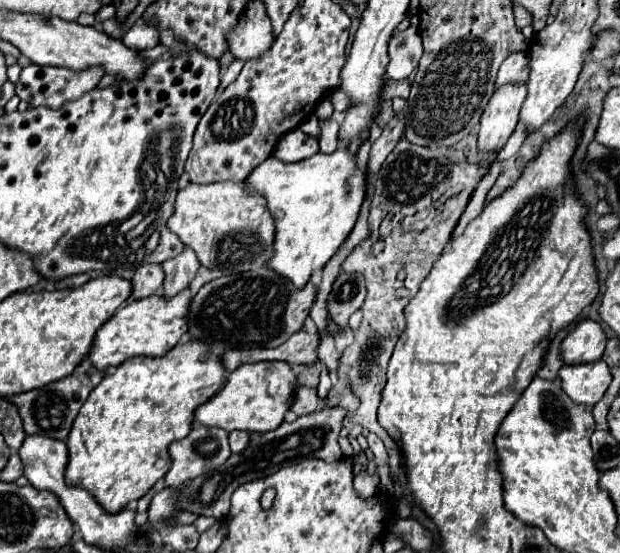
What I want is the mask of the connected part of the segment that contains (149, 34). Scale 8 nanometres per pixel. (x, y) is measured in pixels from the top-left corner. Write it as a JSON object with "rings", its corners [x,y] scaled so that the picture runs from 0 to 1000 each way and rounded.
{"rings":[[[229,33],[223,34],[200,63],[197,74],[206,87],[218,89],[218,92],[247,89],[250,81],[256,81],[253,38],[235,40]]]}

